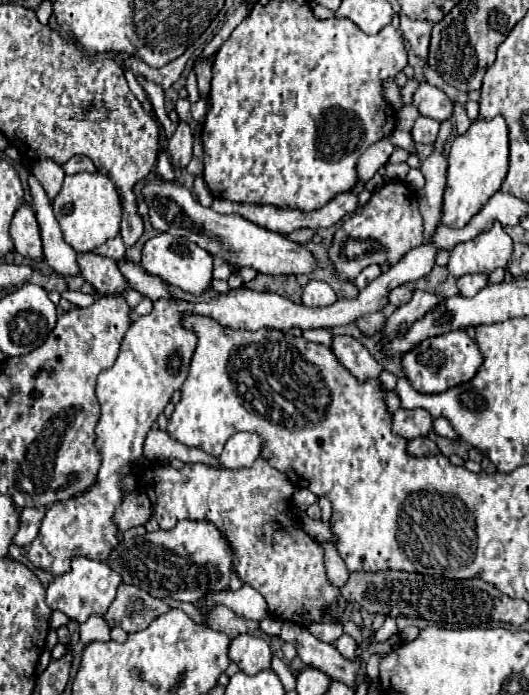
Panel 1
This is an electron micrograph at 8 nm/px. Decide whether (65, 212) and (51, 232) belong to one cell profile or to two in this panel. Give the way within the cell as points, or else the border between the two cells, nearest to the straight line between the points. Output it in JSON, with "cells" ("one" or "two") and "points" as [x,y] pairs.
{"cells":"two","points":[[52,202],[53,213],[61,226],[65,243],[70,245],[72,250],[75,250],[78,254]]}

